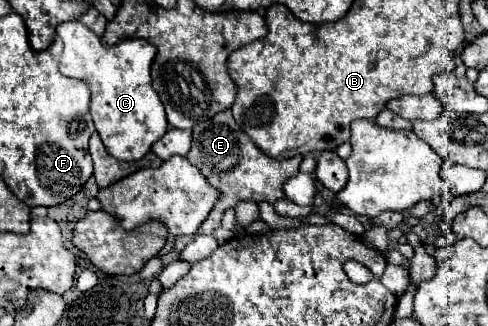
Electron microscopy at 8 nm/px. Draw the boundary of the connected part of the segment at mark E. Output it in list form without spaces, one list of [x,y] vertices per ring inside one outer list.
[[[230,110],[218,112],[210,120],[196,124],[192,134],[194,134],[194,140],[192,140],[192,148],[190,148],[186,158],[196,168],[200,168],[200,172],[208,178],[208,182],[214,188],[218,188],[222,192],[220,200],[216,202],[216,208],[212,208],[210,216],[198,228],[198,234],[208,234],[214,228],[218,228],[222,214],[230,206],[236,206],[242,200],[248,200],[248,202],[262,202],[264,200],[264,202],[272,204],[272,202],[284,198],[282,186],[290,176],[298,174],[298,166],[302,162],[302,156],[294,156],[294,158],[288,158],[288,160],[276,160],[276,158],[264,154],[248,138],[248,134],[242,132],[242,128],[232,118]]]

